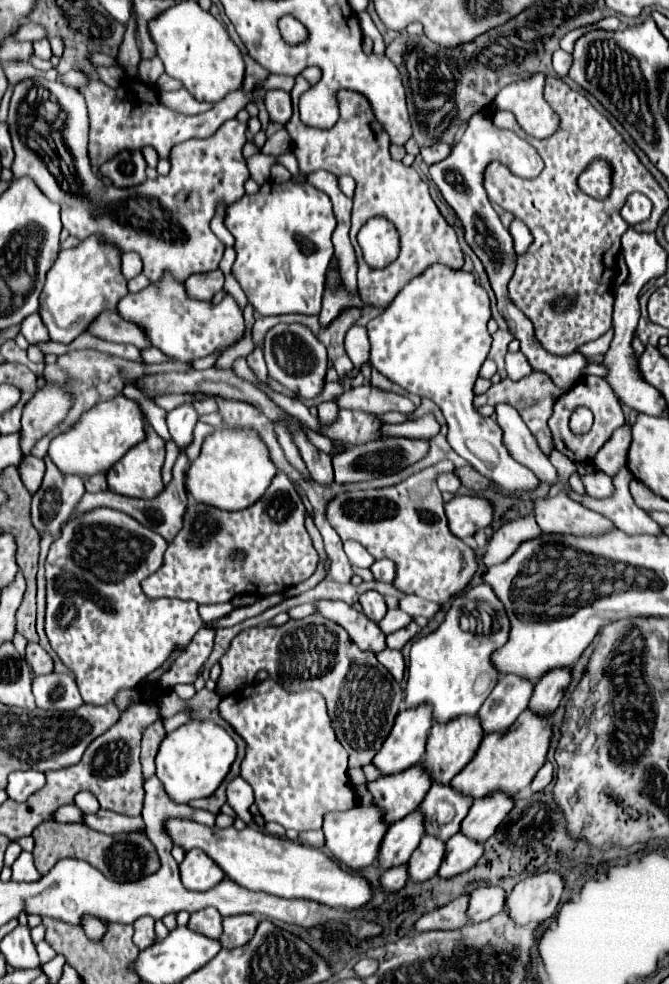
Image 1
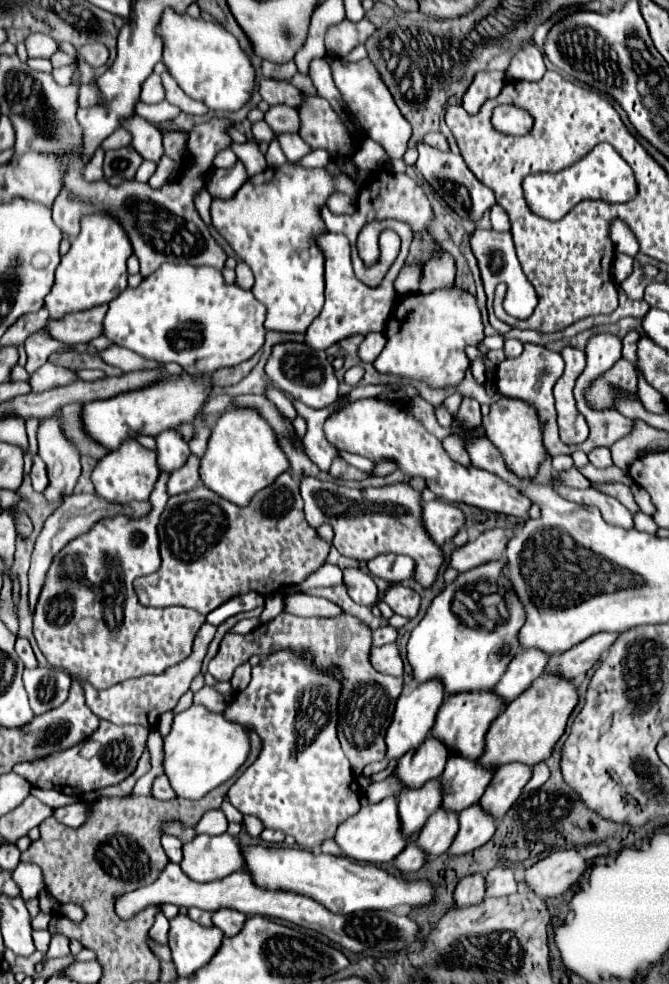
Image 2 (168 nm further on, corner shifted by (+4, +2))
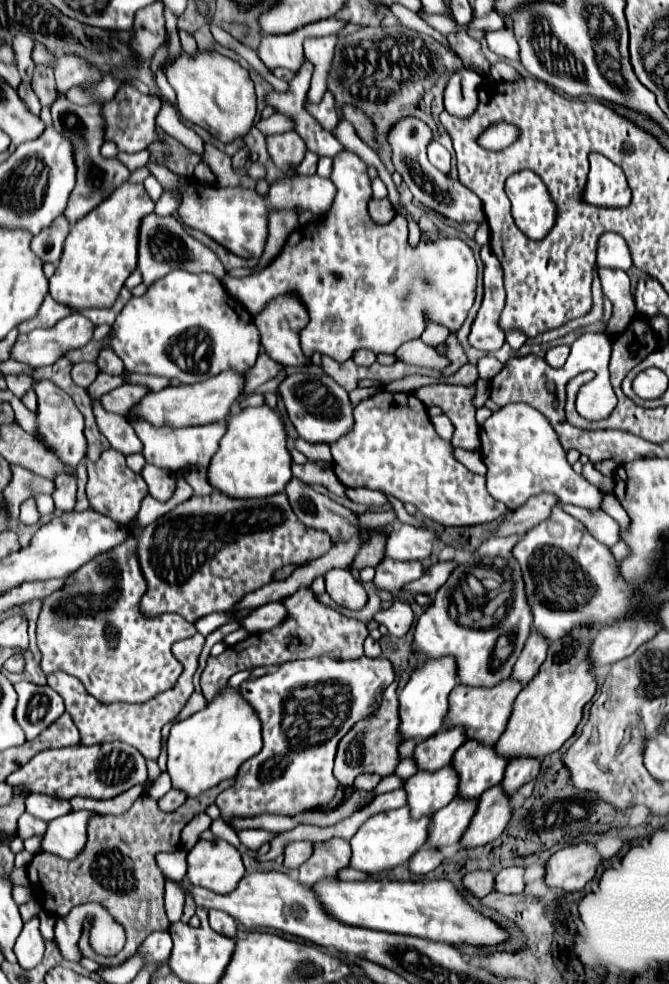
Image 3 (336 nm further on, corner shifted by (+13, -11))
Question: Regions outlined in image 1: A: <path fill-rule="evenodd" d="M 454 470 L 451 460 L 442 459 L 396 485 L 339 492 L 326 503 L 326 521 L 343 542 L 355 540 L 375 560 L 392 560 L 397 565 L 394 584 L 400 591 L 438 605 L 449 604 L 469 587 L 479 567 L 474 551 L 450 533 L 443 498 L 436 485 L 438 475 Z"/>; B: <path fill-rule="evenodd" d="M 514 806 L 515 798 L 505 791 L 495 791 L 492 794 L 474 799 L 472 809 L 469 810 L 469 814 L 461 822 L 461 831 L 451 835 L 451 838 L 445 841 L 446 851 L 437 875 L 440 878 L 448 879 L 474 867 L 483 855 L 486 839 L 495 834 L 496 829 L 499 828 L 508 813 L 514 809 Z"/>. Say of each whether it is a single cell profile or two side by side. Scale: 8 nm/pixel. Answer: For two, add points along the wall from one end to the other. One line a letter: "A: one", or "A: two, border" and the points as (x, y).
A: one
B: two, border (460, 831), (475, 841), (483, 843)

